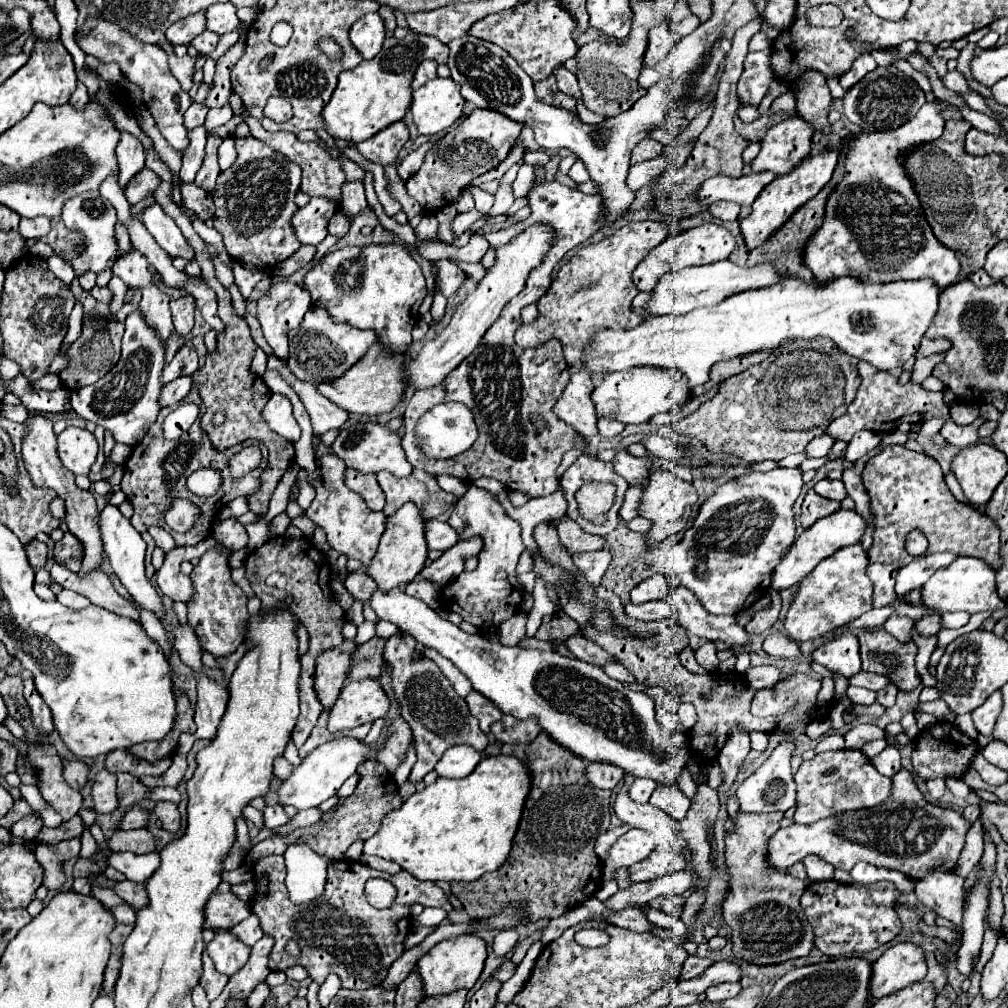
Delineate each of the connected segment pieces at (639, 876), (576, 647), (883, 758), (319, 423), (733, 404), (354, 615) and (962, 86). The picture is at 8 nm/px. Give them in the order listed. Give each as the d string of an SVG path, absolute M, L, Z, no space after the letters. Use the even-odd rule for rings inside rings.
M651 852L651 856L647 856L645 860L641 860L639 864L633 864L629 868L629 872L631 872L633 882L645 882L645 880L655 880L659 876L683 870L685 864L687 864L687 858L683 852L679 852L679 854Z
M575 634L571 636L567 642L565 642L567 650L573 652L577 658L589 662L589 664L595 664L595 666L605 666L605 662L611 660L611 656L607 652L603 652L599 646L595 646L591 640L587 640L585 636L581 634Z
M887 746L881 754L877 754L871 764L883 774L883 776L895 776L901 770L901 754L897 746Z
M269 354L267 370L279 372L281 378L299 394L301 402L305 404L305 408L311 416L311 424L313 424L313 430L317 436L323 436L327 430L343 426L343 422L347 420L347 412L343 408L339 408L337 404L333 404L331 400L327 400L321 392L317 392L315 384L295 378L295 374L287 368L287 364L281 358L277 358L275 354Z
M815 338L815 340L803 340L801 344L799 344L799 340L785 340L785 342L779 344L779 348L775 348L775 352L771 352L769 358L763 360L761 364L755 364L755 366L747 368L747 370L745 370L743 374L739 374L739 376L727 378L727 380L721 384L719 392L717 392L709 402L701 404L695 414L679 420L679 422L675 424L675 428L677 428L677 432L681 432L681 434L695 436L695 438L701 440L711 452L735 452L735 454L739 454L741 458L745 458L747 462L781 460L781 458L785 458L785 456L789 456L789 454L793 454L793 452L803 452L805 446L807 446L813 438L825 434L825 430L829 428L829 424L831 424L831 420L833 420L833 412L835 412L837 408L841 408L841 406L849 406L849 402L853 400L853 396L855 396L855 392L857 392L857 388L859 388L857 362L859 362L859 360L855 360L853 356L847 356L845 352L839 352L839 348L835 348L835 344L831 344L831 340Z
M354 599L352 607L346 612L346 619L357 627L365 621L363 616L363 603Z
M947 72L947 76L945 76L945 78L941 78L941 80L943 80L943 84L945 84L949 90L953 90L953 92L959 92L959 94L973 92L973 90L969 88L969 84L967 84L965 76L963 76L963 74L959 74L959 72Z

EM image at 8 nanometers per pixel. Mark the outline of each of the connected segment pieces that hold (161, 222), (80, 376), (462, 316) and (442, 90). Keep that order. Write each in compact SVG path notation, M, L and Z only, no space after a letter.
M151 204L145 208L143 224L151 232L151 236L157 240L157 244L165 248L171 256L181 256L189 262L195 262L195 250L185 240L175 220L167 216L159 204Z
M91 310L83 320L83 328L81 328L79 338L73 344L69 344L69 348L65 352L69 364L59 374L63 386L69 390L77 390L77 388L93 384L101 376L105 376L105 370L113 368L117 362L115 358L119 358L121 338L123 338L123 322L113 320L113 318L105 318L105 316L97 314L95 310Z
M531 224L515 238L511 238L509 244L497 248L495 264L487 270L485 278L477 284L477 290L455 310L449 326L439 336L429 340L421 348L421 352L407 362L409 384L415 384L417 388L435 386L447 376L447 372L451 372L451 368L455 368L461 360L465 360L467 354L475 350L475 344L479 344L487 328L491 328L491 324L495 322L507 300L511 300L521 292L531 270L535 270L543 262L543 258L549 254L555 242L557 242L557 234L549 224Z
M435 78L413 92L411 114L421 134L433 136L451 128L463 116L465 98L451 78Z

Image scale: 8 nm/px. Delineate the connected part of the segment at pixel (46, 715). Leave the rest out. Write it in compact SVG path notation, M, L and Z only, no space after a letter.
M33 678L25 680L25 700L33 712L33 722L35 726L41 730L41 734L49 734L53 730L53 716L51 716L51 708L47 708L47 704L43 702L41 694L37 692Z

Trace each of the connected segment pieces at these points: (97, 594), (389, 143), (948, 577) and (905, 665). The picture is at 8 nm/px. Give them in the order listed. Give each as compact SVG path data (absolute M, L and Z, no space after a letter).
M51 562L49 574L51 574L51 580L59 582L63 588L87 596L91 604L97 604L115 614L131 616L133 620L139 620L139 612L113 590L107 574L101 568L93 568L91 572L79 576L77 572L71 572L69 568L65 568L63 564Z
M399 120L397 124L391 124L383 128L379 134L363 140L357 144L357 150L375 164L393 164L397 160L399 150L409 140L409 126Z
M959 556L949 566L939 568L927 580L927 584L921 586L923 604L929 608L937 608L941 614L959 612L959 610L977 614L977 612L993 612L993 610L1005 608L1005 602L997 594L995 574L997 574L997 570L993 566L989 566L985 560L979 560L973 556Z
M885 630L859 632L863 670L885 674L899 690L913 690L921 680L915 670L917 646L901 644Z

